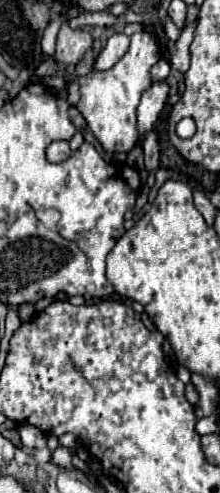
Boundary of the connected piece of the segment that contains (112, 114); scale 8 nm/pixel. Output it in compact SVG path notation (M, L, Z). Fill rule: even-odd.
M139 32L131 36L129 52L105 72L91 72L79 78L81 98L77 102L77 110L87 120L87 126L101 142L105 152L129 152L137 142L137 104L141 94L153 84L149 76L149 68L159 60L159 42L149 32Z

